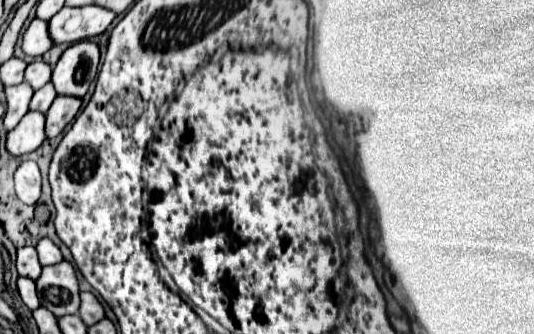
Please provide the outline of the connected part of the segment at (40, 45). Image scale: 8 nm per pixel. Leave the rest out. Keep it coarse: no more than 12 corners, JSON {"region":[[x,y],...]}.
{"region":[[30,21],[22,33],[22,51],[44,55],[50,47],[46,21]]}

